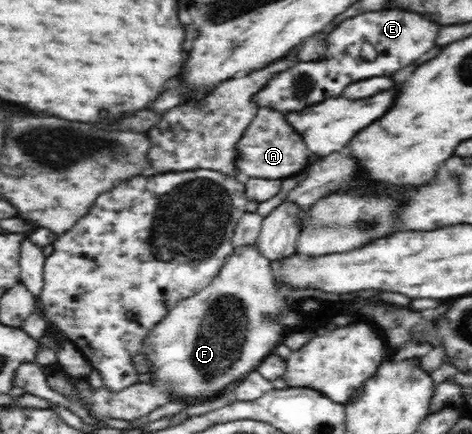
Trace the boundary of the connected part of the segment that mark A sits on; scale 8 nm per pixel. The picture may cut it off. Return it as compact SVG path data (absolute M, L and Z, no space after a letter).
M262 105L254 120L246 127L237 140L233 158L233 169L240 178L264 178L283 180L302 172L308 164L310 149L308 145L290 128L286 122L280 122L280 111L272 106Z

